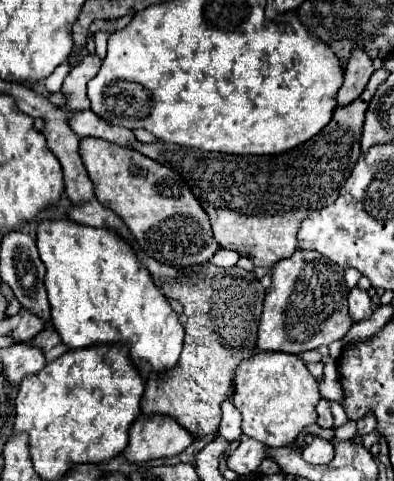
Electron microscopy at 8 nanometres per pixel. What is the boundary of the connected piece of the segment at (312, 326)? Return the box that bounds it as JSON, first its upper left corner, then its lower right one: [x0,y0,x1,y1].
[256,249,354,355]

